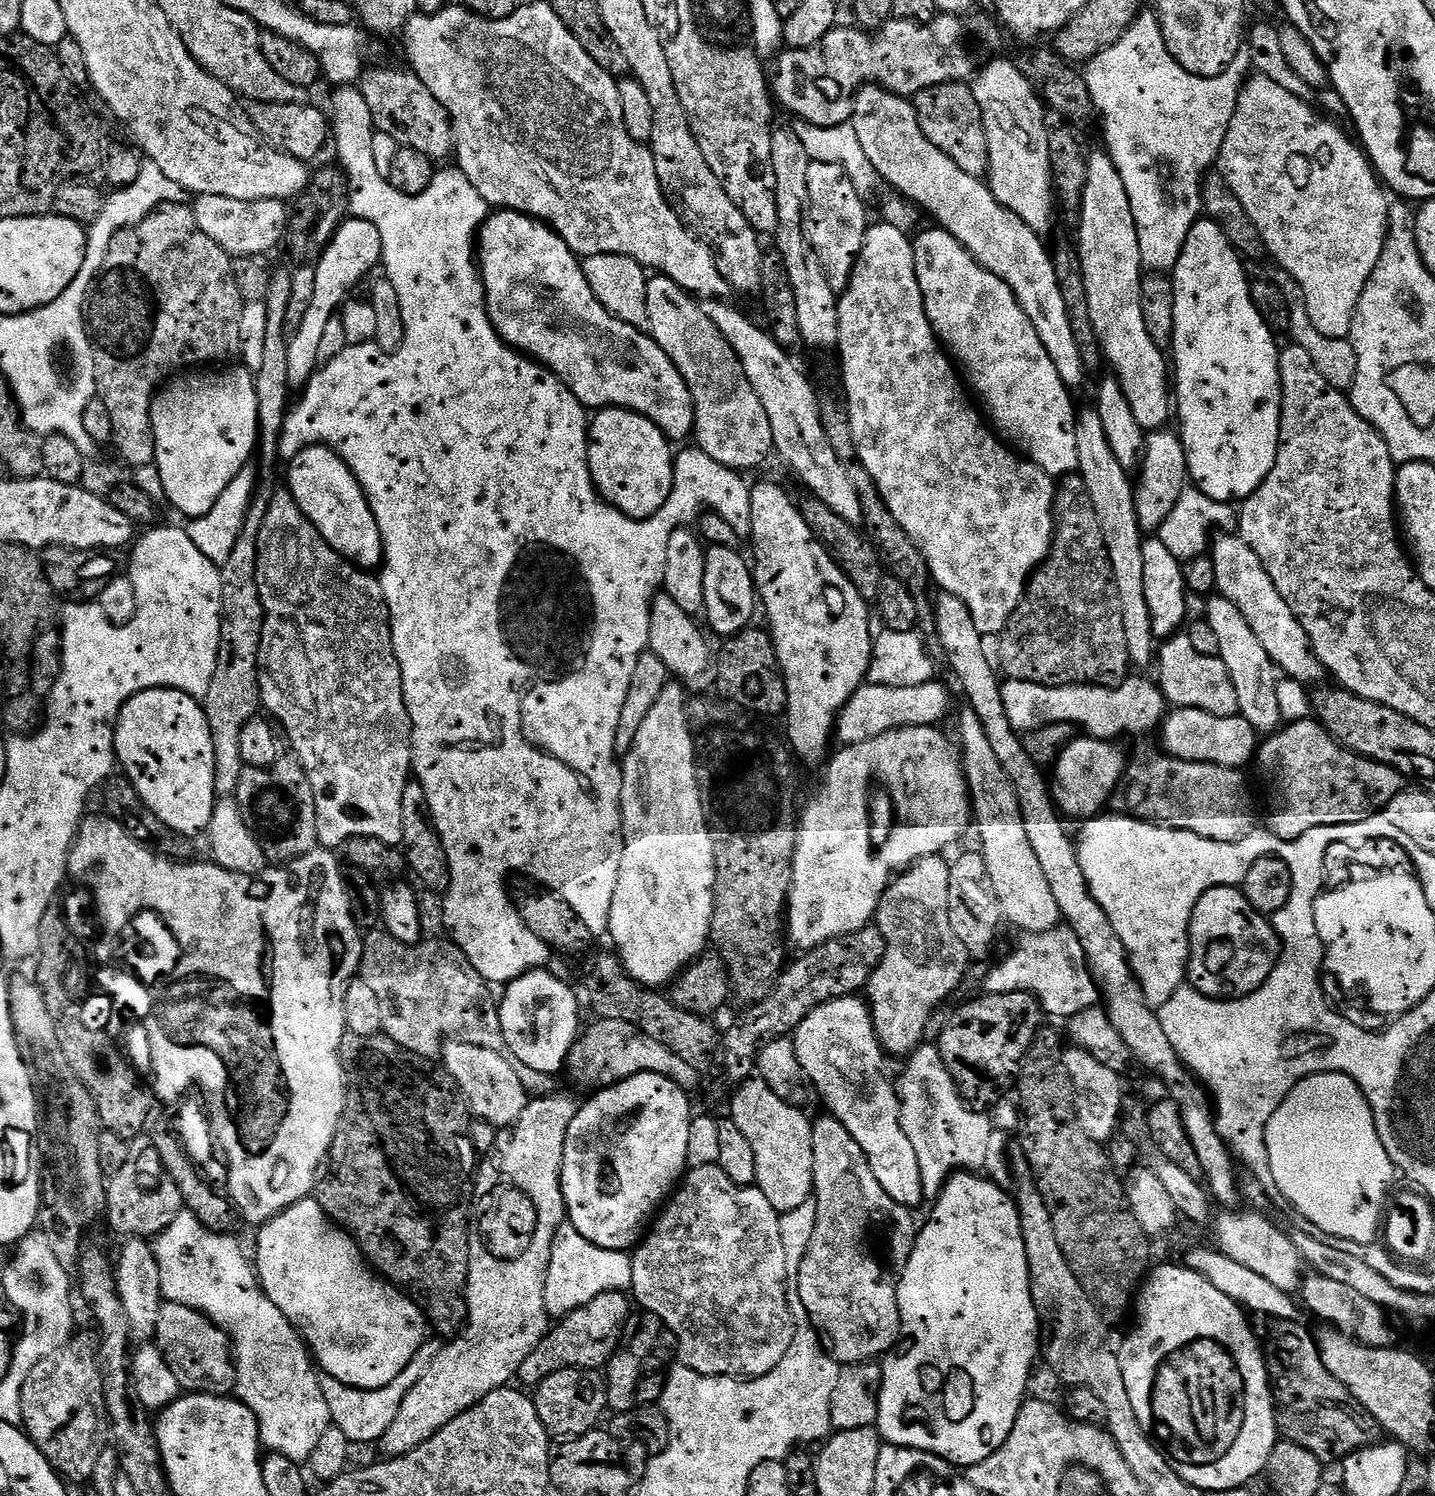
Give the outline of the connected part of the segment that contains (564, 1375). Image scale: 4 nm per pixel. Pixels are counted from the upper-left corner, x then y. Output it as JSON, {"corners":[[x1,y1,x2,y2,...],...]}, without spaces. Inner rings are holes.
{"corners":[[567,1368,550,1374,541,1384,535,1385,534,1399,538,1418,552,1438,571,1438,593,1431,600,1415,608,1408,606,1380,599,1371,586,1368]]}

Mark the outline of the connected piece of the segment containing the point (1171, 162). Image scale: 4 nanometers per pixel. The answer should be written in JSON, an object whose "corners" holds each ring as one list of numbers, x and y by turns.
{"corners":[[1152,10,1141,12,1139,18,1130,26,1130,30,1126,30,1126,34,1122,34,1122,38,1118,38,1118,42,1114,42,1114,46,1102,50,1092,60,1089,60,1087,64,1083,65,1082,73,1086,86,1089,88,1089,94,1092,95,1093,106,1098,113,1099,119,1104,119,1104,140,1108,143,1108,145,1106,145,1107,154,1114,162,1114,166,1122,178,1122,186,1126,186,1126,198,1130,198,1130,210,1134,214,1134,226,1138,230,1140,262,1149,273,1171,273,1178,262,1178,258,1182,254,1182,246,1186,242,1190,230,1196,224,1196,221,1201,219,1202,189,1204,187,1206,173,1209,171,1207,168,1210,167,1211,164,1213,167,1220,159,1222,142,1226,142,1226,130,1234,118,1234,110,1236,109,1240,92,1244,89,1245,79,1252,71,1250,50,1247,46,1242,46,1238,50,1234,62,1230,62,1230,66,1226,66,1226,70,1222,74,1218,74,1217,76,1195,76,1194,74,1190,74,1170,54,1170,50,1164,41,1162,30,1160,29,1160,18,1156,15,1155,11]]}

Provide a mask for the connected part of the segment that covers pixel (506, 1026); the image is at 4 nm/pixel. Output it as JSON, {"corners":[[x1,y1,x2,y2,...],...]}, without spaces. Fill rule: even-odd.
{"corners":[[533,970,524,976,519,976,503,989,504,997,498,1000,500,1017,502,1018,502,1034,506,1038,506,1046,511,1059,520,1068,529,1068,541,1074,556,1072,565,1067,568,1055,582,1031,580,1024,580,1004,576,1001,576,992,564,980,559,980,549,970]]}

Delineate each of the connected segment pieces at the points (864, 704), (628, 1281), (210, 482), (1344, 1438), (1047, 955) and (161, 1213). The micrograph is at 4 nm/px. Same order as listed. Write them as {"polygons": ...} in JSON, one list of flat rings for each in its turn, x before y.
{"polygons":[[[939,682,922,686,878,686,863,683,836,717,834,736,841,745,861,744,899,728,930,728,948,712,952,696]],[[560,1224,554,1234,550,1266,546,1274,546,1310,549,1317,563,1318,574,1310,587,1308,598,1294,624,1292,632,1286,632,1257,628,1252,615,1252,590,1243,572,1224]],[[224,366,219,370,192,370,187,374,177,375,175,378,169,379,157,391,152,402,152,429,154,430,154,442,156,443,156,459,154,461,154,469,160,475,160,484,164,487,164,492,168,495,168,500,184,515,184,518,195,518,210,514,210,506,214,506,214,502,218,502,218,498,222,498,222,490,226,490,226,486,230,486,230,482,234,482,234,478,242,471,243,468,249,467,251,458,258,448,258,437,260,435,260,427,258,426,258,394,256,393,256,377,251,371,247,372,244,368,232,368,236,366]],[[1299,1319,1272,1320,1268,1333,1262,1336,1268,1379,1274,1389,1276,1423,1283,1439,1310,1450,1321,1462,1343,1461,1373,1443,1374,1424,1350,1390,1322,1366,1315,1335,1300,1323]],[[1063,931,1023,933,1018,948,996,968,989,969,984,985,987,993,1028,992,1040,1002,1041,1009,1052,1016,1071,1018,1082,1014,1087,1008,1099,1005,1099,992,1092,976,1088,973,1088,963,1084,961,1084,951,1076,937]],[[141,1134,128,1145,130,1158,119,1170,118,1174,107,1177,106,1187,108,1190,108,1206,106,1209,106,1221,120,1238,155,1238,178,1218,178,1214,185,1211,182,1194,178,1194,178,1186,170,1178,170,1174,162,1166,162,1158,158,1158,158,1150,152,1145,152,1137,148,1134]]]}

